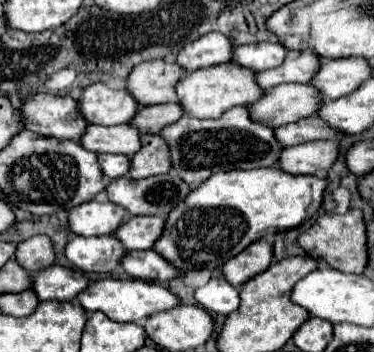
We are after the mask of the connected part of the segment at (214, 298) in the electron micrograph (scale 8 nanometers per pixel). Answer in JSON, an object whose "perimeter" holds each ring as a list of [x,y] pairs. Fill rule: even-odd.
{"perimeter":[[[212,278],[206,286],[202,286],[194,292],[194,298],[204,310],[208,310],[212,314],[224,314],[224,316],[234,312],[240,304],[238,288],[230,286],[222,278],[220,280]]]}

